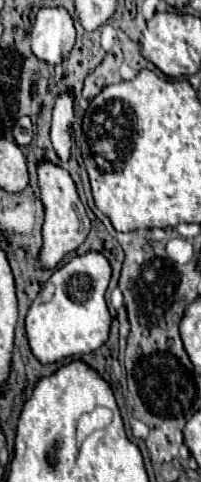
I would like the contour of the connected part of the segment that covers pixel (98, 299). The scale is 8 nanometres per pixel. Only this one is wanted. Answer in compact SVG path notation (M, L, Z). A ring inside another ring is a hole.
M88 252L72 258L50 276L46 288L50 286L52 294L42 290L26 314L28 344L40 364L54 364L90 354L108 340L110 312L104 302L104 292L110 282L110 272L110 264L100 252Z

